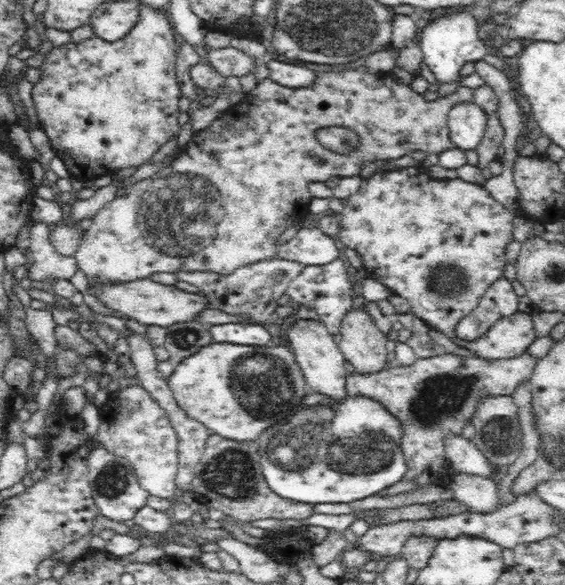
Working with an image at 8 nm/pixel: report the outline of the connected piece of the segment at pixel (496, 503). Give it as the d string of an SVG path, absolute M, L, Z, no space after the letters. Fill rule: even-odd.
M460 473L453 477L450 484L455 501L465 504L470 511L493 512L501 507L502 499L496 478L489 479L479 476L469 476L469 473Z

